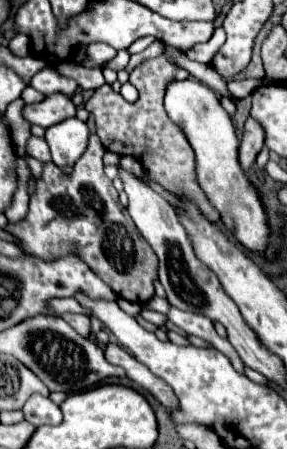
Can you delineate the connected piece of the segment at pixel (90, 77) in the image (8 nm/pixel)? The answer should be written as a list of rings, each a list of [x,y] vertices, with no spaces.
[[[63,62],[57,70],[63,76],[75,78],[79,82],[79,88],[83,88],[83,90],[95,90],[95,88],[105,84],[103,72],[99,68],[85,68],[85,66],[79,66],[79,64],[75,66],[73,62]]]

